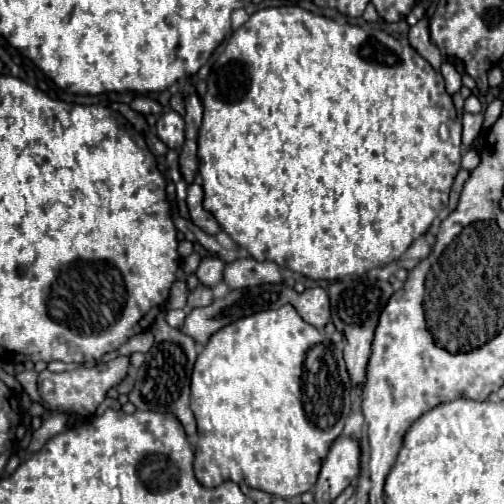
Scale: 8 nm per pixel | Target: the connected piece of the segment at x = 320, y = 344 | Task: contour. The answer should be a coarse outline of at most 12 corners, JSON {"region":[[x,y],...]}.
{"region":[[291,304],[191,374],[195,476],[287,498],[351,414],[341,348]]}

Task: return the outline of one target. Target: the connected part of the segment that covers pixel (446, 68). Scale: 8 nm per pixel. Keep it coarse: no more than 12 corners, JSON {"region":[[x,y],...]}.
{"region":[[443,62],[441,74],[447,92],[455,94],[461,88],[461,76],[453,64]]}

